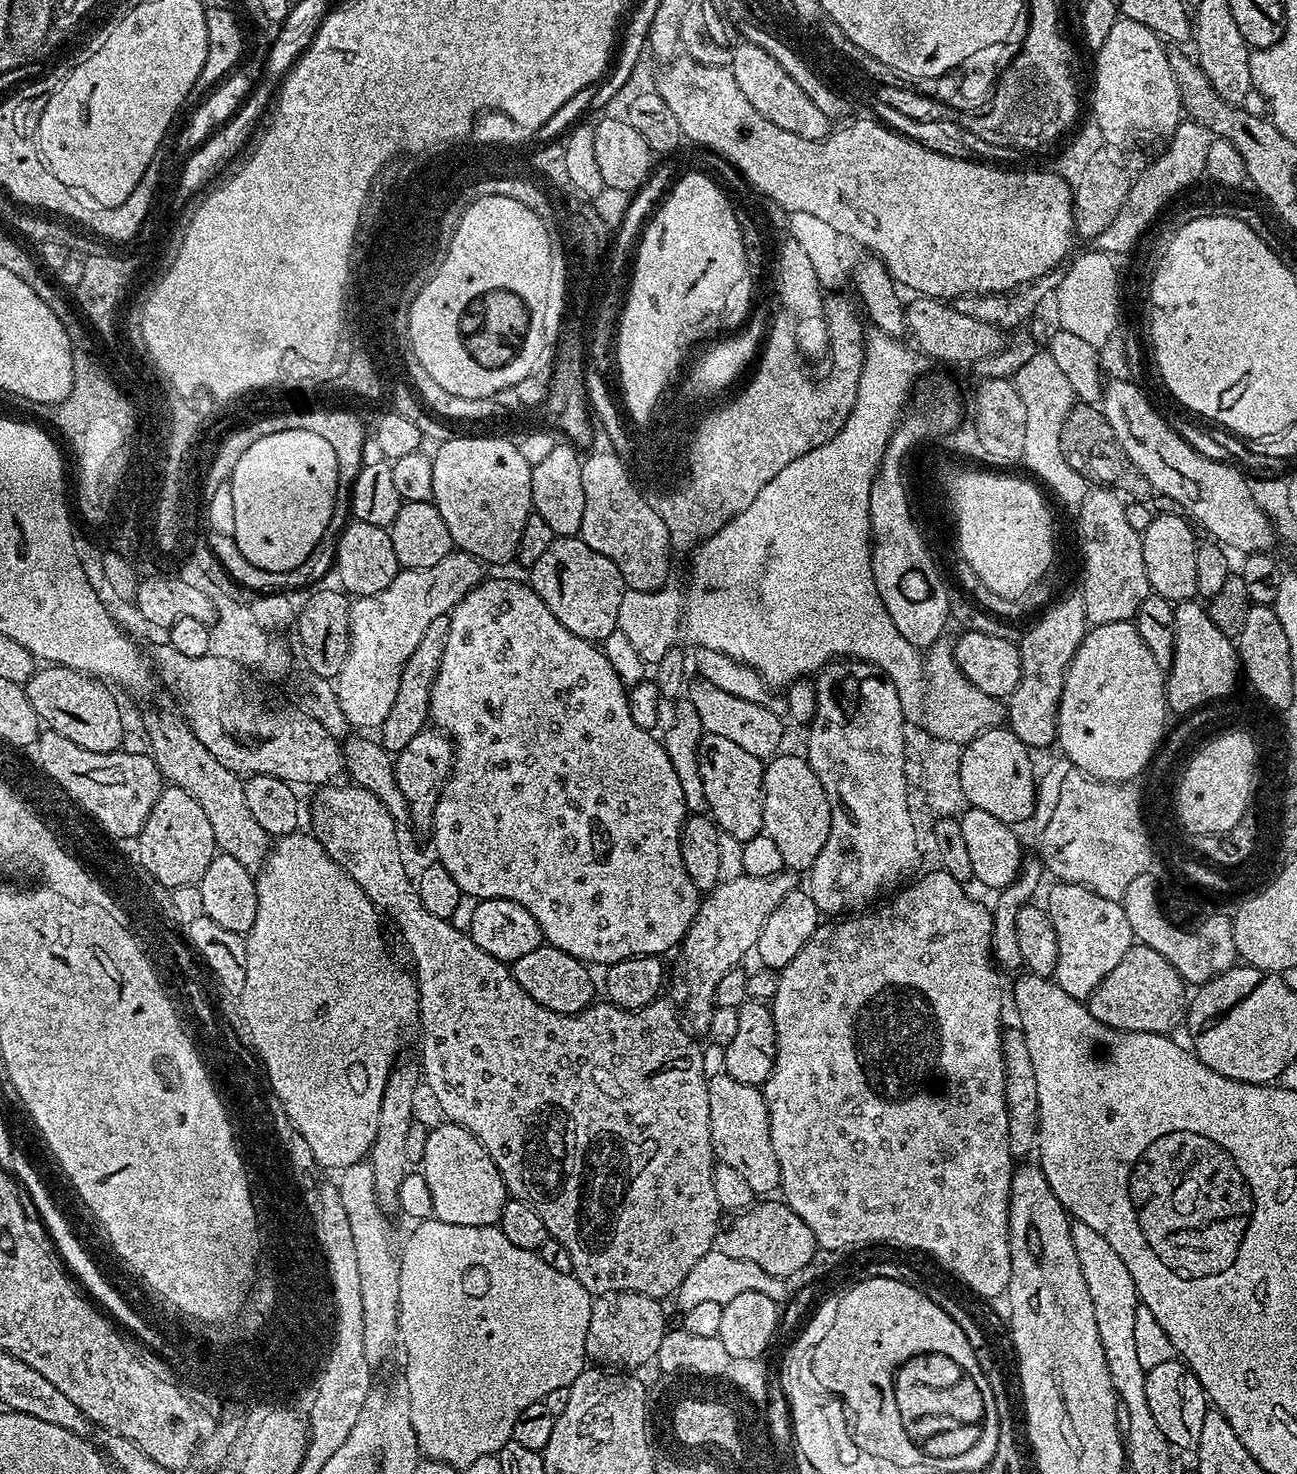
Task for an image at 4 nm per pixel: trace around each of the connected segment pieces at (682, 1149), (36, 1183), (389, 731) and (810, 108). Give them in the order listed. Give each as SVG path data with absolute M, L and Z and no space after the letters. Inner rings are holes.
M353 782L340 783L329 783L317 791L320 793L312 800L310 832L326 850L326 854L330 854L330 858L338 862L338 866L342 866L342 870L346 870L346 874L350 874L350 878L358 882L358 886L362 886L370 902L377 909L383 910L386 916L388 911L389 918L404 935L404 940L416 959L414 979L420 995L418 1063L422 1069L423 1083L434 1090L435 1097L445 1111L445 1121L462 1126L470 1134L474 1134L474 1138L478 1138L486 1154L490 1154L494 1166L498 1166L498 1174L502 1174L502 1182L508 1188L509 1197L526 1202L526 1206L530 1206L530 1210L534 1210L534 1214L542 1218L549 1237L566 1246L566 1251L570 1253L572 1275L578 1282L582 1282L587 1292L637 1292L657 1298L671 1297L686 1278L686 1274L694 1270L698 1258L713 1251L716 1233L722 1224L722 1209L712 1177L714 1157L710 1142L710 1094L708 1076L704 1072L704 1056L696 1045L697 1037L686 1027L677 1005L671 999L668 1001L658 998L645 1008L619 1008L616 1004L594 1002L589 1008L583 1008L572 1016L546 1010L546 1006L534 1002L534 998L530 998L526 990L518 986L518 982L512 977L511 967L505 961L486 954L486 950L474 943L463 927L455 928L452 920L437 918L435 914L430 914L430 910L426 910L426 906L422 906L413 877L408 877L408 868L404 865L403 854L400 853L400 836L396 833L398 825L390 812L370 790L360 788Z
M23 1166L18 1169L16 1173L17 1179L21 1187L25 1190L27 1199L33 1208L33 1211L38 1211L37 1217L40 1219L44 1228L48 1231L48 1236L52 1240L52 1244L56 1248L56 1252L63 1258L65 1269L81 1283L81 1289L119 1326L127 1333L130 1333L135 1339L145 1341L147 1335L143 1329L148 1318L138 1311L124 1298L123 1294L114 1288L104 1275L95 1276L92 1273L93 1260L88 1258L85 1261L80 1256L67 1256L67 1252L78 1252L82 1248L81 1242L74 1234L68 1220L63 1216L61 1210L56 1206L49 1190L46 1188L43 1180L40 1178L38 1172L29 1166ZM96 1278L96 1280L95 1280Z
M450 615L439 616L426 626L426 634L422 634L422 642L414 646L414 654L406 658L406 666L402 670L402 678L398 682L398 695L394 698L394 706L390 706L390 714L386 714L386 722L382 722L378 729L378 741L385 751L395 754L406 746L406 742L414 739L429 723L428 693L432 690L432 682L440 670L440 659L448 641L450 630Z
M737 43L730 67L734 82L738 82L742 94L746 94L746 99L750 101L750 106L754 106L758 114L774 122L774 126L782 126L782 130L790 130L790 134L811 140L822 140L828 135L828 116L822 114L822 110L818 110L818 106L814 106L814 102L806 98L806 94L802 94L798 82L794 82L794 78L790 78L790 74L786 74L786 70L782 70L782 66L778 66L778 62L770 58L770 54L766 54L766 50L753 44Z

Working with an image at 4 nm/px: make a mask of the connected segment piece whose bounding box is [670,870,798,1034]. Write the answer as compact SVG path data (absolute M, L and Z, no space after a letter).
M787 870L770 878L743 875L734 878L734 882L720 882L701 899L700 909L679 945L676 969L670 972L670 988L672 984L677 1001L685 1000L683 1011L693 1033L707 1033L710 1014L717 1008L714 990L718 990L718 981L737 967L747 952L755 949L766 918L774 914L774 906L778 906L786 894L797 891L796 880L797 873Z

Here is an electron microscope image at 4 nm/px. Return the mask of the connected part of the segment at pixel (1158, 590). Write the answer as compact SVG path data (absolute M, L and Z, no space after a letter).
M1153 515L1150 526L1146 526L1140 537L1149 589L1155 595L1173 602L1193 599L1198 586L1198 577L1194 575L1194 554L1198 539L1196 540L1195 534L1192 533L1193 525L1183 515L1180 516Z

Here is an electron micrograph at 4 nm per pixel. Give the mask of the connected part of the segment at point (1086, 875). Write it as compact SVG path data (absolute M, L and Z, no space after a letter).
M1063 758L1057 760L1057 770L1065 772L1060 776L1060 789L1056 792L1056 805L1053 806L1052 813L1049 814L1048 821L1044 824L1044 833L1040 836L1040 853L1038 853L1038 859L1051 875L1052 872L1056 875L1055 879L1057 881L1066 884L1077 884L1094 894L1098 894L1102 898L1123 901L1130 882L1134 882L1134 878L1138 878L1138 874L1149 871L1153 867L1152 860L1154 861L1153 838L1150 835L1149 825L1146 823L1146 808L1142 803L1142 796L1140 800L1140 792L1135 788L1137 785L1132 782L1095 780L1094 777L1086 775L1081 768L1071 767L1067 760Z

